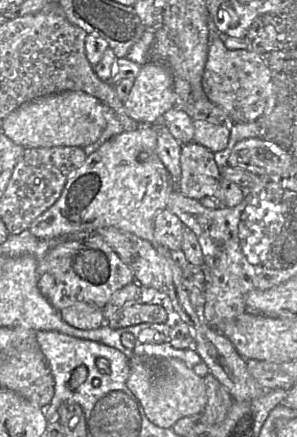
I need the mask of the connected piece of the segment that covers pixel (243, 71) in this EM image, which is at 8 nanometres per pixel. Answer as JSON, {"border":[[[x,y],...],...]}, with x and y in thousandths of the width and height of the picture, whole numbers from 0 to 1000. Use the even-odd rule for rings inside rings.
{"border":[[[744,80],[710,94],[684,167],[684,204],[694,222],[747,247],[781,281],[859,279],[882,265],[909,183],[912,160],[882,126],[848,114],[771,114]]]}

